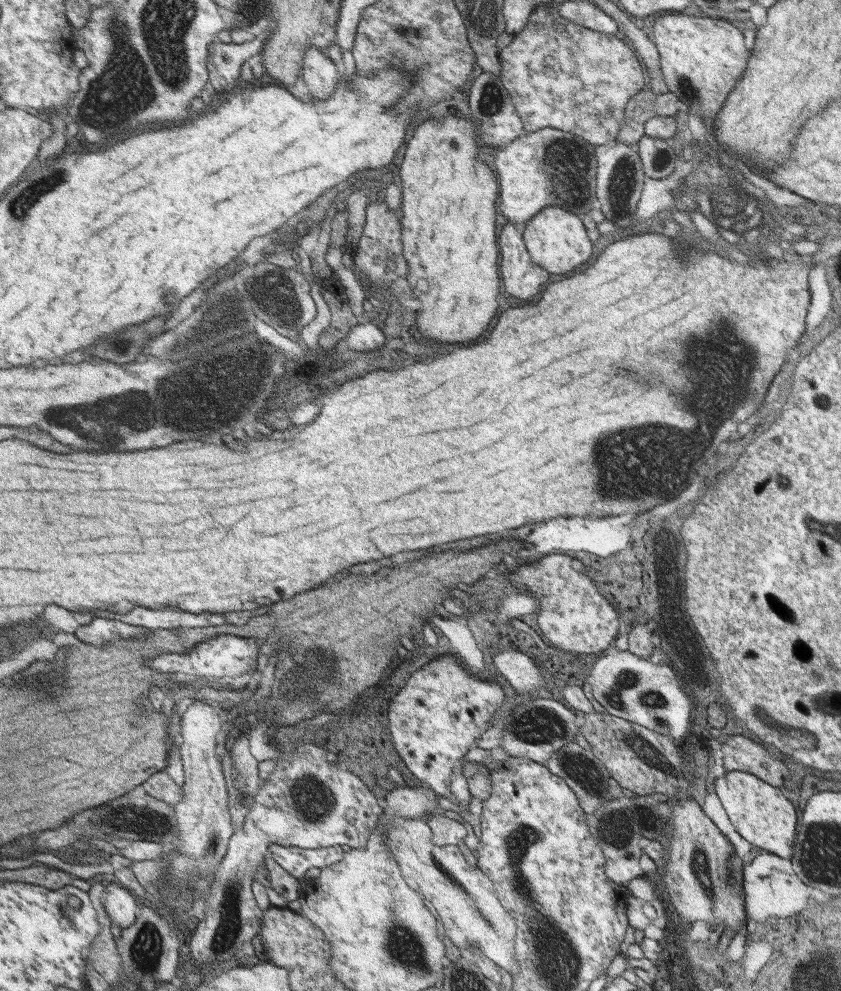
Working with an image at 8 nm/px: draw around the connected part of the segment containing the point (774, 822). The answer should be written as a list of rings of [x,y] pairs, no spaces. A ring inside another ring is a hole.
[[[727,771],[723,777],[715,777],[713,792],[718,796],[723,810],[733,828],[749,843],[761,850],[789,859],[793,854],[793,838],[797,814],[779,787],[773,788],[766,781],[748,772]]]

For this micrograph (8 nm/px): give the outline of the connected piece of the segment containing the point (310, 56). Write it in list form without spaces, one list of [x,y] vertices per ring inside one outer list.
[[[310,48],[305,58],[304,82],[313,96],[331,98],[339,86],[339,70],[324,50]]]

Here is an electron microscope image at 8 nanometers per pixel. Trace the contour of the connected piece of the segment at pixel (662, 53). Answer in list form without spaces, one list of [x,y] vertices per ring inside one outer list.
[[[661,16],[653,24],[653,44],[658,52],[662,76],[671,82],[673,72],[679,75],[679,89],[690,100],[692,112],[702,117],[712,129],[714,116],[722,110],[733,82],[739,80],[740,70],[747,66],[750,51],[745,48],[741,30],[721,18],[695,16]]]

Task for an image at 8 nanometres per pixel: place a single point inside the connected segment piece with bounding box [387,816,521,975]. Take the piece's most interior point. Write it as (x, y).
(465, 899)

